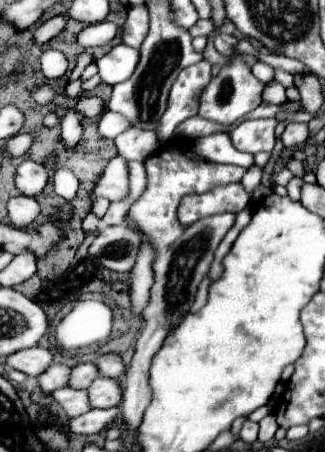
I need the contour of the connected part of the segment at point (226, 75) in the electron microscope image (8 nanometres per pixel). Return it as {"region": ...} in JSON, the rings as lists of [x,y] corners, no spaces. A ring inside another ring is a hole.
{"region":[[[216,35],[216,49],[218,49],[222,55],[226,55],[228,63],[226,63],[226,67],[222,67],[222,71],[220,71],[216,77],[212,77],[212,81],[208,83],[208,87],[206,87],[206,89],[202,91],[202,95],[200,95],[198,117],[208,119],[208,121],[214,121],[214,123],[224,125],[224,127],[234,125],[238,119],[242,119],[244,115],[248,115],[250,111],[254,111],[254,109],[262,103],[260,95],[262,95],[264,83],[258,81],[258,79],[252,75],[250,67],[242,61],[240,53],[234,51],[236,43],[238,43],[238,39],[234,39],[234,37]]]}

